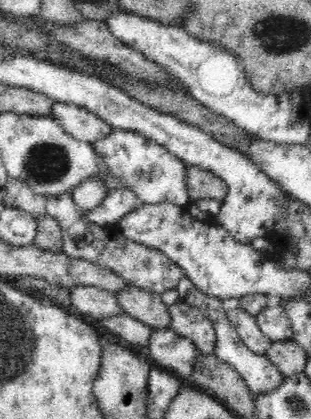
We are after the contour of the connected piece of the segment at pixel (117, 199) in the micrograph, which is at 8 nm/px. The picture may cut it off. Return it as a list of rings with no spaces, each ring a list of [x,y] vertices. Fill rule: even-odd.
[[[108,189],[103,203],[87,211],[90,223],[101,227],[115,227],[125,214],[144,204],[130,189]]]

